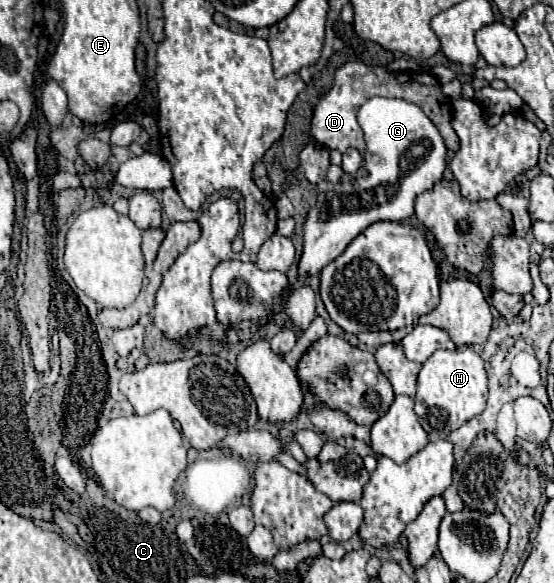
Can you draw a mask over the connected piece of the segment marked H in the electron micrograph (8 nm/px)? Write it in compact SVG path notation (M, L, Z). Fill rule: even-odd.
M471 345L457 347L455 351L435 351L419 371L415 413L421 427L427 431L429 441L447 439L447 435L459 429L463 423L473 419L485 409L487 401L487 373L483 359Z

